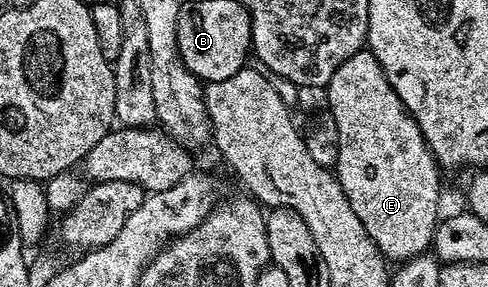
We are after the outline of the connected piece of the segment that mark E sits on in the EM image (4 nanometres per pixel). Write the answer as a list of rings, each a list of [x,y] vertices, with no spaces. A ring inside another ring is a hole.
[[[364,47],[354,53],[333,75],[325,87],[329,114],[336,121],[339,136],[339,157],[334,170],[337,179],[353,207],[357,219],[369,231],[373,243],[391,263],[402,263],[410,257],[422,257],[432,248],[435,227],[441,220],[439,213],[439,173],[441,166],[432,155],[421,127],[403,106],[403,101],[393,91],[389,79],[383,73],[381,63]]]

